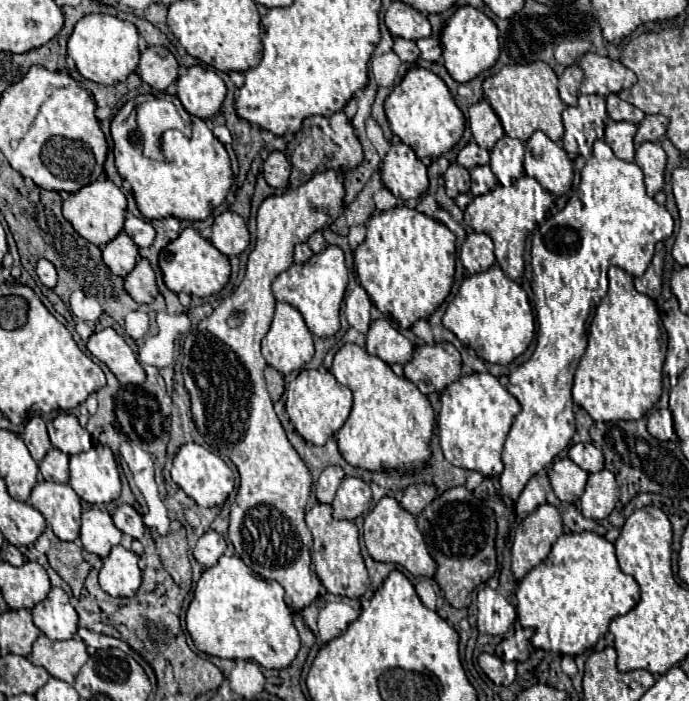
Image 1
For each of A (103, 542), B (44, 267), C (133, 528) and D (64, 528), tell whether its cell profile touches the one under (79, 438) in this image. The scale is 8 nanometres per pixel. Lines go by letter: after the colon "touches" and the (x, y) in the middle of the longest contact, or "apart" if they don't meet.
A: apart
B: apart
C: apart
D: apart

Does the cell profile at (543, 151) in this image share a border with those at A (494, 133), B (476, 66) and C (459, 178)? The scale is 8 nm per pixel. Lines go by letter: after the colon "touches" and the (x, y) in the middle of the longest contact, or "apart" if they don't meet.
A: apart
B: apart
C: apart

